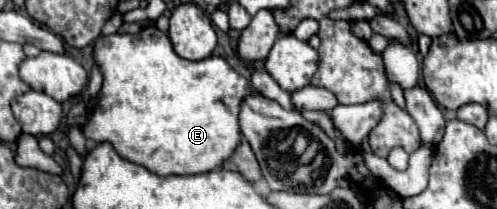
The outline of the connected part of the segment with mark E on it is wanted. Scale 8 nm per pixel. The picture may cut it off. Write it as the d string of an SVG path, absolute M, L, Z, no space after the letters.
M147 27L147 29L143 29L143 31L135 33L135 35L115 33L115 35L109 35L109 37L99 37L95 41L95 47L93 47L93 61L95 61L95 65L99 67L99 71L103 75L103 85L101 85L101 91L97 93L95 109L91 109L89 121L83 125L83 135L87 139L93 139L95 143L109 141L123 159L127 159L131 163L137 163L137 165L143 165L145 169L149 169L155 175L195 175L195 173L205 173L205 171L213 171L213 169L221 167L221 163L225 159L229 159L229 155L235 151L237 143L241 141L237 111L239 111L241 99L245 95L249 95L251 89L249 89L249 81L245 77L241 77L235 69L231 69L225 59L221 59L221 57L207 57L207 59L201 59L201 61L181 59L173 51L173 45L171 45L171 41L169 41L169 37L165 33L161 33L157 27Z

